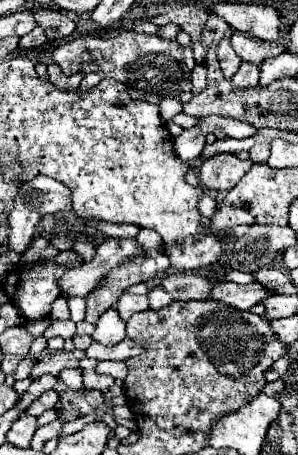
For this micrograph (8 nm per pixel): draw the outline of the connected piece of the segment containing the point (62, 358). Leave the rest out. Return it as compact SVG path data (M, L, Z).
M52 351L48 355L44 355L30 371L30 379L36 381L42 375L52 375L52 377L60 377L62 369L74 369L74 365L78 365L80 359L84 359L84 351Z

